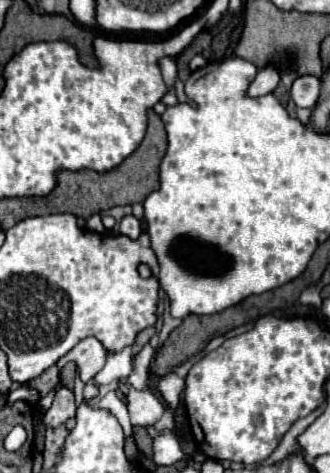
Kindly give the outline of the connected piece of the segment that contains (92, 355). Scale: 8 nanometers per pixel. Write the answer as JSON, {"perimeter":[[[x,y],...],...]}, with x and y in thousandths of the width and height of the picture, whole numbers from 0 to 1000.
{"perimeter":[[[267,710],[248,723],[236,723],[188,761],[176,761],[176,780],[185,782],[206,765],[224,765],[236,774],[242,803],[267,808],[285,799],[291,786],[309,782],[321,765],[321,740],[303,727],[303,719],[291,719],[285,710]]]}

